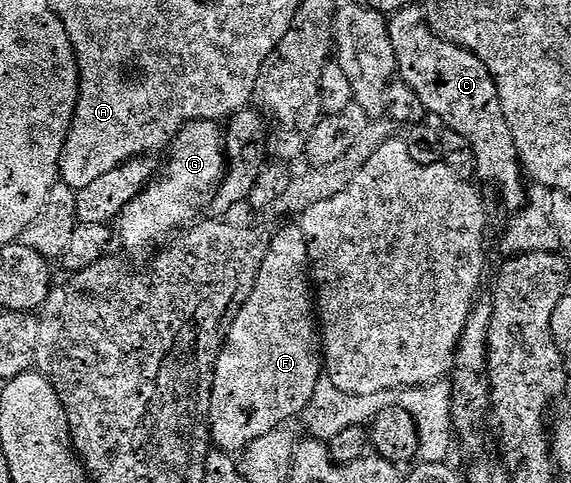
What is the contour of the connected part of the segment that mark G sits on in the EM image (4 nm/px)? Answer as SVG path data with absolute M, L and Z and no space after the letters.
M214 121L186 123L172 138L167 153L164 170L161 173L159 170L119 215L118 241L120 237L121 243L132 253L150 248L163 233L179 230L191 215L196 196L206 192L211 185L212 188L217 186L226 167L226 141L221 126Z

